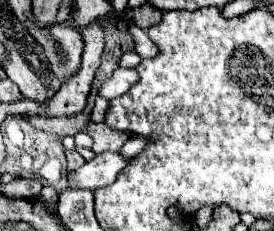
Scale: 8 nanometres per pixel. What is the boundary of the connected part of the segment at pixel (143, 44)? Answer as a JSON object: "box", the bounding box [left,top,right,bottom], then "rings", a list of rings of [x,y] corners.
{"box":[128,22,158,58],"rings":[[[130,22],[130,26],[128,26],[128,32],[130,32],[130,36],[134,38],[134,50],[140,54],[140,56],[146,56],[146,58],[152,58],[152,56],[156,56],[158,54],[158,48],[154,46],[154,42],[148,38],[148,34],[144,32],[144,30],[140,30],[138,26],[134,26],[132,22]]]}

